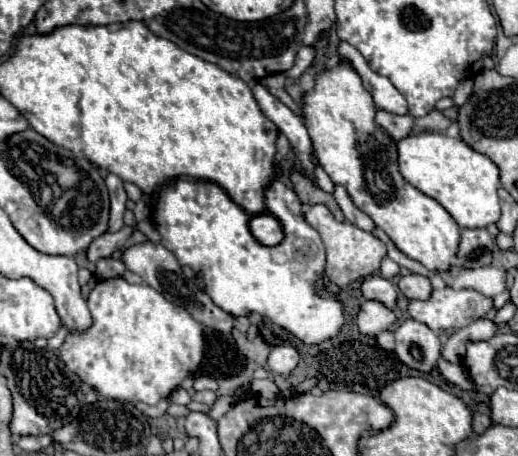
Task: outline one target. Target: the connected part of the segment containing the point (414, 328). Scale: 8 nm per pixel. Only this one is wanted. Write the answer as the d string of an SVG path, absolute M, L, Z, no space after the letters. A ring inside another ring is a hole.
M406 319L394 331L396 335L396 355L402 363L416 371L430 371L440 357L438 333L428 329L428 325Z

